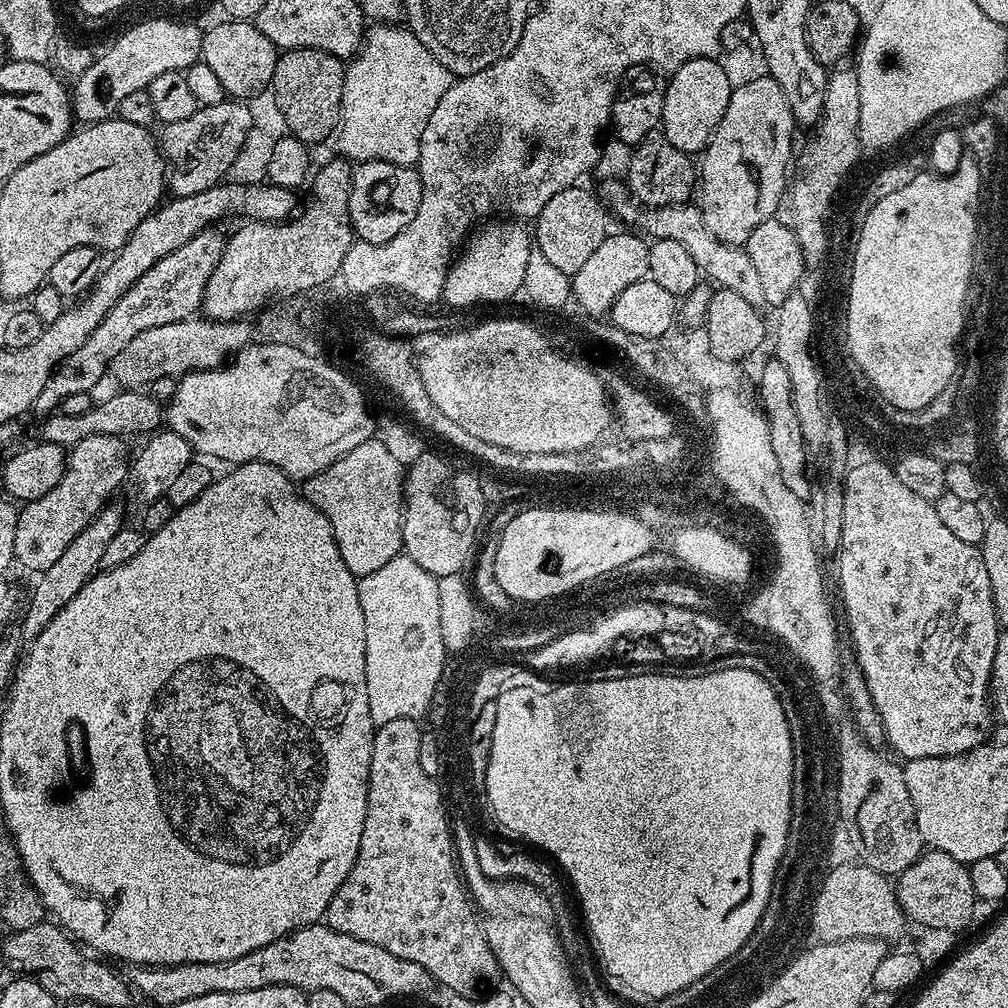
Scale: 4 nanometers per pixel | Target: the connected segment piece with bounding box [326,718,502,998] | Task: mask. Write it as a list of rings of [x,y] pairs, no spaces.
[[[394,718],[394,722],[379,725],[374,731],[374,742],[370,754],[370,774],[368,775],[368,801],[366,802],[366,826],[362,830],[362,842],[358,846],[358,858],[354,858],[354,866],[350,866],[350,874],[338,886],[334,898],[330,898],[330,906],[326,913],[326,923],[329,928],[338,930],[342,934],[350,934],[350,938],[358,938],[362,942],[370,942],[374,946],[382,946],[382,950],[390,950],[390,954],[398,954],[398,958],[406,958],[410,962],[418,962],[422,970],[432,975],[433,981],[444,988],[449,988],[449,993],[457,996],[485,995],[493,987],[496,979],[501,979],[500,963],[488,945],[487,931],[482,927],[481,917],[470,899],[470,893],[462,879],[462,873],[456,859],[454,847],[454,834],[444,827],[444,816],[440,809],[439,796],[436,788],[429,783],[429,774],[422,770],[420,761],[420,739],[422,728],[420,724],[410,718]]]

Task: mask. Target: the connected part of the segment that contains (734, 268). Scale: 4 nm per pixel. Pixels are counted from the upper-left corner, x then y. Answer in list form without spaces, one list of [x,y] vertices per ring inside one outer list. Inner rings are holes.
[[[695,203],[671,204],[665,208],[644,208],[641,213],[640,224],[649,237],[682,242],[682,246],[686,246],[686,250],[690,253],[690,258],[694,258],[694,262],[707,279],[709,276],[710,279],[717,280],[715,283],[719,287],[734,290],[734,294],[746,298],[750,306],[759,309],[765,307],[766,294],[762,290],[762,281],[754,262],[750,262],[750,254],[743,247],[719,240],[704,224],[700,209]]]

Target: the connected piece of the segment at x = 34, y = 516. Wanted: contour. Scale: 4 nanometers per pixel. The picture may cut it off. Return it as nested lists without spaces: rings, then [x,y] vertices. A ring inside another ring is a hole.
[[[87,436],[67,453],[64,473],[58,486],[54,486],[50,494],[42,494],[42,498],[27,501],[23,505],[22,512],[26,517],[26,536],[28,532],[28,564],[33,568],[33,573],[39,574],[50,570],[50,566],[58,562],[66,546],[70,546],[70,542],[74,542],[74,538],[78,538],[78,534],[82,534],[82,530],[86,530],[86,526],[90,526],[92,519],[113,499],[112,494],[119,488],[120,483],[123,485],[127,481],[130,451],[128,452],[124,444],[127,443],[118,436]]]

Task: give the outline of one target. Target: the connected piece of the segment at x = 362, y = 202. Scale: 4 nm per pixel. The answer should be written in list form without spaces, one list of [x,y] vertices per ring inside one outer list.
[[[380,160],[362,161],[353,167],[348,213],[352,231],[359,239],[371,244],[390,242],[394,234],[402,234],[414,222],[418,202],[422,202],[422,182],[415,167]]]

